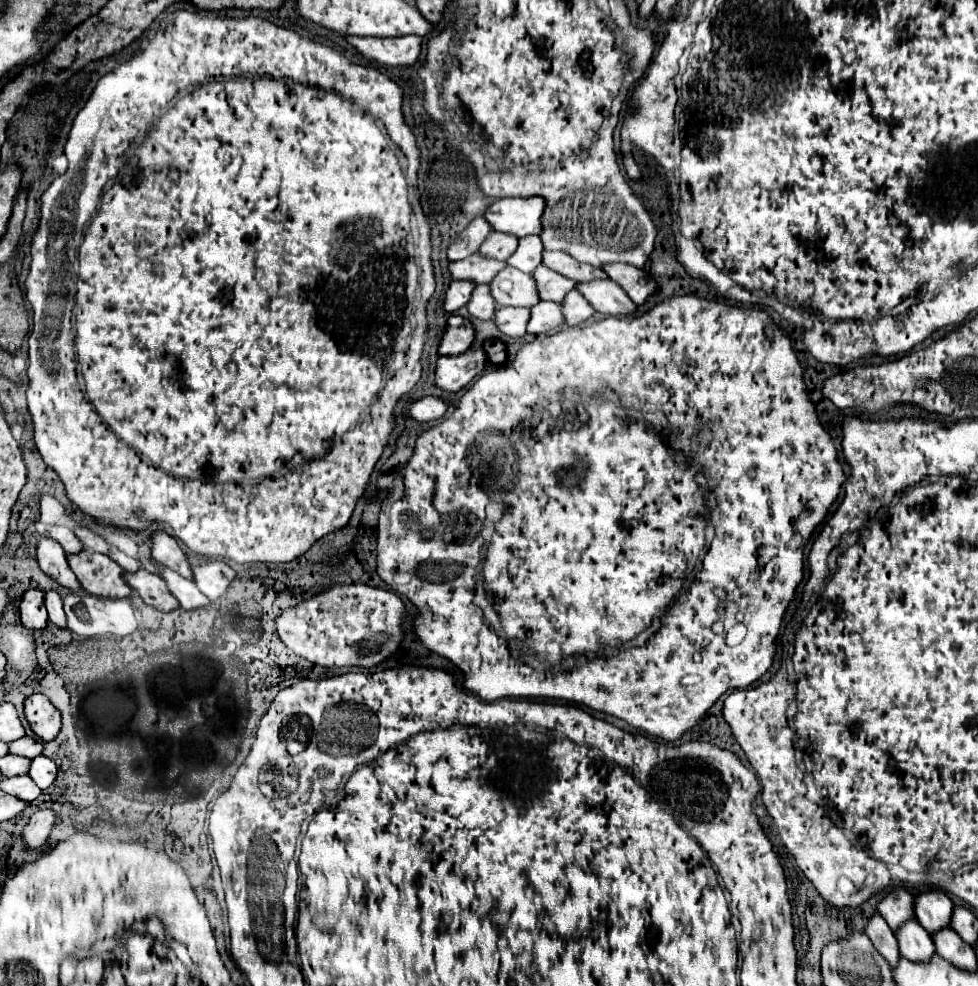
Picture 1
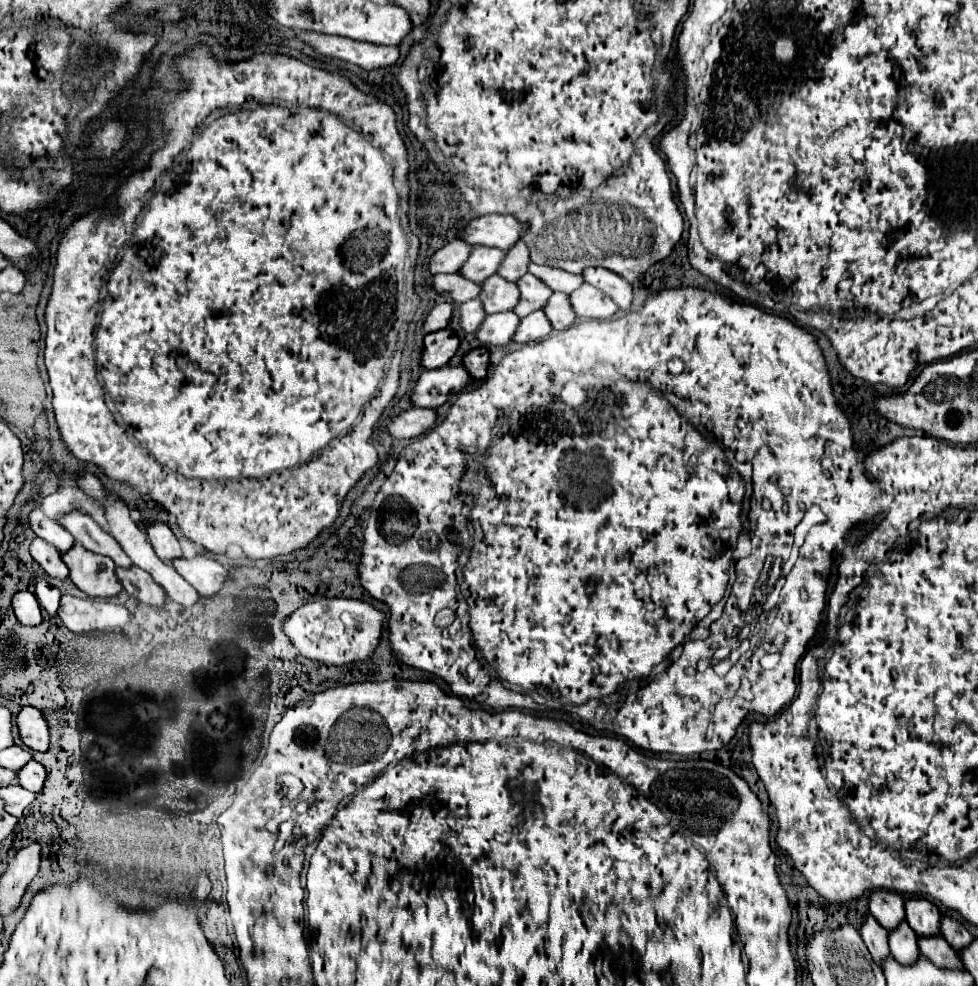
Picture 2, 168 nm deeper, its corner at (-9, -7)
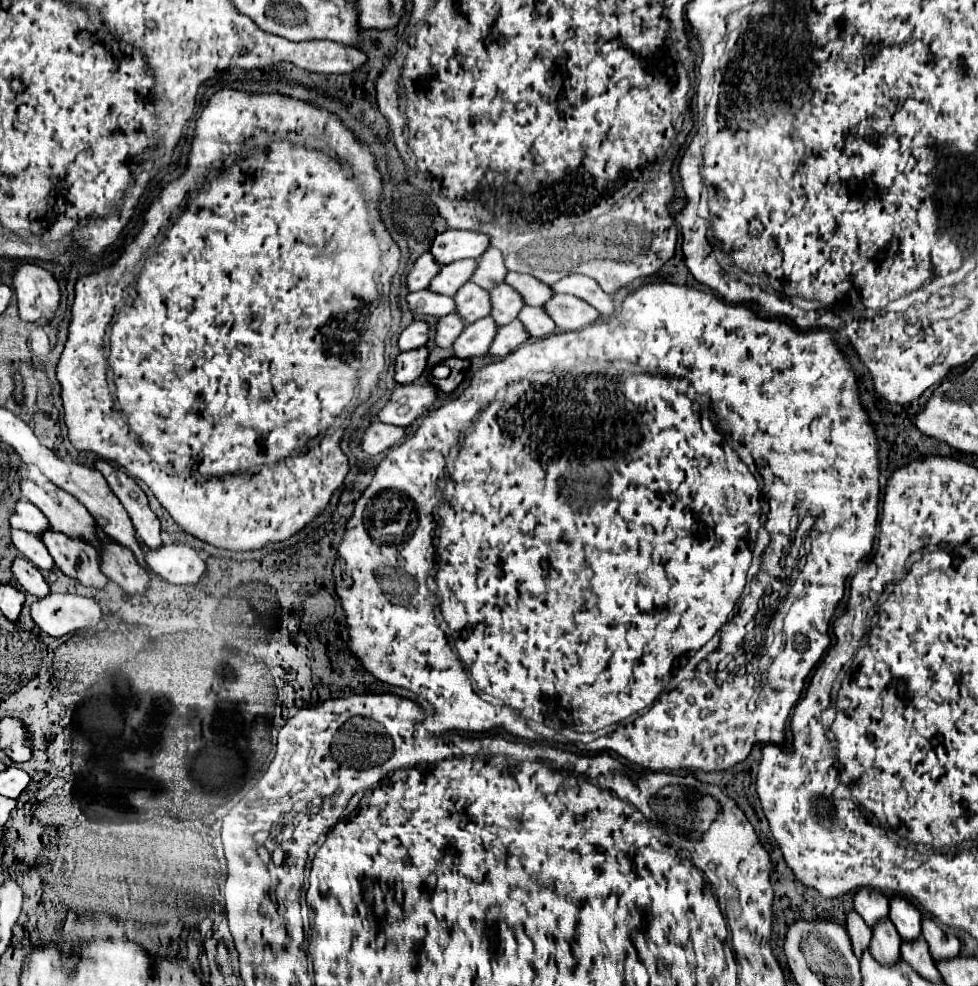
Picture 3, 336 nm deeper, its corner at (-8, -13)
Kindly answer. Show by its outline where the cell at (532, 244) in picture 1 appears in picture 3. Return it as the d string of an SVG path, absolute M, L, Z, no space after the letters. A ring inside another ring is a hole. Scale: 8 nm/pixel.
M488 248L484 250L484 254L478 258L478 266L476 272L472 274L470 282L478 284L484 290L492 290L494 286L504 282L506 276L506 266L504 266L504 258L500 254L500 250L496 248Z

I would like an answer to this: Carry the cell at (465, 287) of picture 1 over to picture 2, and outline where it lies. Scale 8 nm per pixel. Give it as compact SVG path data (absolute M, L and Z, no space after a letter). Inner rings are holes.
M437 304L425 318L425 332L447 328L451 322L451 314L453 314L453 304Z

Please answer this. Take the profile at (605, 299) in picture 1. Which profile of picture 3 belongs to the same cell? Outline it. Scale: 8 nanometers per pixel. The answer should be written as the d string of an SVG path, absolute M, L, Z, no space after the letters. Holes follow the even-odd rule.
M554 294L542 308L550 314L558 330L578 330L598 318L598 312L592 306L570 294Z

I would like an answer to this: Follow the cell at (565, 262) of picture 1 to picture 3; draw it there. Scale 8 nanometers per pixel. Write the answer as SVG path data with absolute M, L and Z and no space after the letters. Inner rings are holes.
M508 272L504 282L508 286L512 286L514 290L518 290L520 296L524 298L524 304L528 304L528 306L542 306L548 298L552 298L550 286L538 282L534 276L518 274L518 272Z

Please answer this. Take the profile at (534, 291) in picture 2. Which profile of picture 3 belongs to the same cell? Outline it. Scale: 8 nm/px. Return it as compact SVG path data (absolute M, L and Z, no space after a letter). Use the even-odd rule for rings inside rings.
M500 284L500 286L492 288L490 290L490 302L492 302L492 314L490 316L494 318L494 322L498 326L516 320L518 312L524 306L520 294L516 290L512 290L512 286L508 286L508 284Z

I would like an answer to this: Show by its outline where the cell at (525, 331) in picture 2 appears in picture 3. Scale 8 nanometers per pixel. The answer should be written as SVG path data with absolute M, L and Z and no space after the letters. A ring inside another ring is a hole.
M514 320L506 326L498 326L496 330L496 338L488 350L488 356L496 356L496 358L502 358L502 356L508 356L512 350L516 350L520 344L524 344L528 340L528 332L524 330L524 326Z

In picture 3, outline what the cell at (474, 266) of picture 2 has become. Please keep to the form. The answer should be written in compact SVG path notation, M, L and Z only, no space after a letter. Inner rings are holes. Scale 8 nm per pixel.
M460 260L460 262L452 262L448 266L440 268L440 274L436 274L436 278L432 278L428 290L436 292L436 294L444 294L444 296L454 296L456 290L470 280L472 272L476 270L476 260Z

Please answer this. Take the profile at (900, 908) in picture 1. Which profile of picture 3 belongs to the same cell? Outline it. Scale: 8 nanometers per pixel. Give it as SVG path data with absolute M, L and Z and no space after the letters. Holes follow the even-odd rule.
M858 890L854 896L854 910L868 922L868 926L874 926L878 920L888 918L888 898L876 890Z

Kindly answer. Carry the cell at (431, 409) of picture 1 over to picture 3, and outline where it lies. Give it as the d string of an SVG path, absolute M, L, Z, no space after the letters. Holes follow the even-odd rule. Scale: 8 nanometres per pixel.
M374 422L366 428L366 432L360 438L360 448L366 454L380 454L388 448L392 448L398 440L402 440L406 434L404 428L400 426L390 426L390 424L382 424L382 422Z

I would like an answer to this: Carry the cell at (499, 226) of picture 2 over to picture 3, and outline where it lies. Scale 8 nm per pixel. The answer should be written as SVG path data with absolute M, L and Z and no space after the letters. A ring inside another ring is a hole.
M446 230L434 238L428 252L444 266L462 258L480 258L480 254L488 248L488 242L488 236L480 232Z

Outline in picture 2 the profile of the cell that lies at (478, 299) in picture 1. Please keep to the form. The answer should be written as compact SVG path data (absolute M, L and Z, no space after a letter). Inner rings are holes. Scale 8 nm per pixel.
M479 298L461 304L459 312L461 312L461 326L465 332L475 332L481 326L481 320L485 320L485 316L487 316L485 308L481 308Z

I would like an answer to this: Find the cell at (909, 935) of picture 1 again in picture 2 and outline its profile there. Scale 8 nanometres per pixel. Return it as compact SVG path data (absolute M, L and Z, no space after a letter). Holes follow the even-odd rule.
M901 922L895 930L889 932L889 948L891 956L901 964L913 964L921 952L917 952L919 936L909 928L909 924Z

